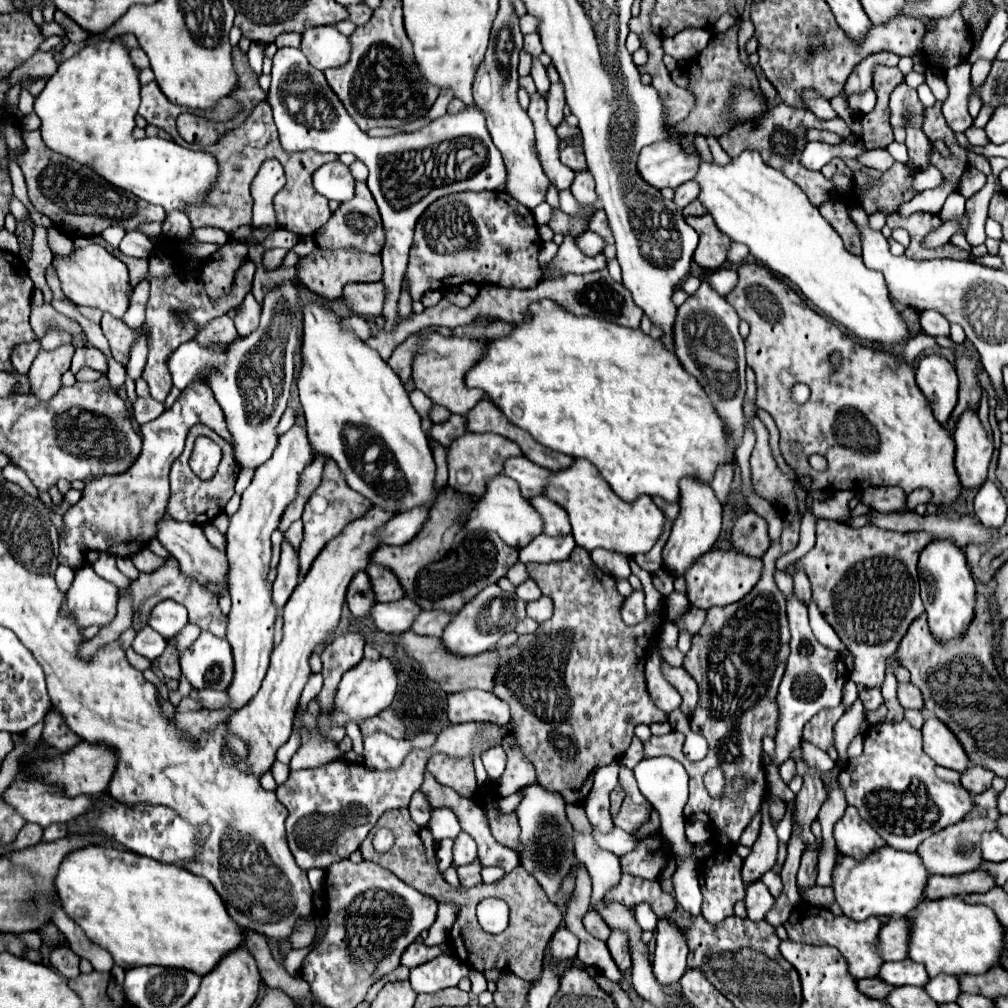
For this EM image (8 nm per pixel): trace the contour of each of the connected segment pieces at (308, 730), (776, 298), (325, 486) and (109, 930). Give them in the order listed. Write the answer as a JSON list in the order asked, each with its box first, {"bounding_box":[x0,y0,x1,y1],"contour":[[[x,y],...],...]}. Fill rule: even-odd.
[{"bounding_box":[290,700,340,770],"contour":[[[312,700],[304,714],[304,726],[302,726],[302,746],[290,760],[290,770],[302,770],[302,768],[318,768],[322,764],[328,764],[336,758],[340,758],[340,750],[332,742],[324,742],[320,736],[314,734],[316,718],[320,710],[316,700]]]},{"bounding_box":[726,262,962,508],"contour":[[[746,262],[746,264],[742,264],[736,272],[738,272],[738,284],[736,284],[736,288],[726,296],[726,300],[734,306],[734,310],[736,310],[738,316],[740,316],[740,320],[746,320],[746,322],[750,324],[750,334],[748,334],[748,338],[746,338],[744,342],[746,342],[746,360],[748,360],[748,366],[756,372],[756,386],[758,386],[756,404],[758,404],[762,410],[766,410],[766,412],[774,418],[774,422],[776,422],[776,426],[778,426],[778,430],[780,430],[780,452],[782,452],[784,460],[786,460],[800,476],[806,474],[808,458],[800,458],[800,460],[792,458],[792,454],[790,454],[790,442],[792,442],[792,440],[796,440],[796,442],[802,444],[806,456],[820,454],[820,456],[824,456],[824,458],[828,460],[828,468],[826,468],[824,472],[816,472],[816,470],[810,468],[810,472],[808,472],[810,478],[812,478],[810,490],[830,490],[830,492],[838,492],[838,490],[854,490],[854,484],[856,484],[858,488],[864,488],[864,486],[870,486],[870,484],[872,484],[872,486],[900,486],[906,494],[910,494],[912,490],[928,488],[928,490],[932,492],[932,504],[934,504],[934,506],[942,508],[942,506],[950,506],[952,502],[956,502],[956,498],[958,498],[960,492],[962,492],[962,484],[960,484],[958,474],[956,474],[956,468],[954,468],[954,440],[952,440],[952,434],[950,434],[940,422],[934,420],[932,408],[930,408],[926,396],[920,392],[920,388],[918,388],[918,384],[916,384],[916,380],[914,380],[914,370],[912,370],[912,366],[906,364],[906,362],[896,360],[894,356],[890,356],[890,354],[886,354],[886,352],[880,352],[880,350],[862,346],[862,344],[858,344],[858,342],[852,342],[852,338],[846,336],[846,334],[842,334],[842,330],[840,330],[838,326],[834,326],[830,320],[824,320],[824,316],[820,316],[818,312],[814,312],[812,308],[808,308],[808,306],[804,304],[804,300],[802,300],[786,282],[782,282],[780,278],[776,278],[768,268],[764,268],[764,266],[756,264],[756,262]],[[836,350],[842,352],[842,364],[840,364],[838,370],[834,370],[834,366],[828,362],[828,352],[836,352]],[[796,382],[804,382],[804,384],[812,390],[810,400],[808,400],[806,404],[802,404],[802,406],[792,404],[792,400],[790,400],[790,388],[792,388],[792,384],[796,384]]]},{"bounding_box":[300,460,372,574],"contour":[[[326,460],[324,464],[324,472],[322,472],[322,482],[320,486],[312,492],[310,500],[306,502],[304,514],[302,514],[302,522],[304,522],[304,540],[300,544],[300,570],[306,574],[312,560],[320,554],[320,550],[332,540],[336,538],[346,524],[362,518],[368,510],[372,508],[372,504],[368,504],[368,500],[364,500],[358,492],[352,492],[352,488],[348,488],[344,484],[344,476],[340,476],[340,468],[336,468],[334,460]]]},{"bounding_box":[54,844,244,976],"contour":[[[90,844],[70,852],[60,864],[54,886],[60,898],[58,902],[68,918],[72,918],[84,930],[88,940],[100,948],[106,948],[112,954],[114,962],[124,970],[144,964],[158,964],[188,968],[204,976],[224,954],[244,942],[242,928],[228,916],[218,892],[204,878],[194,876],[178,866],[160,864],[152,858],[116,848],[112,844]]]}]

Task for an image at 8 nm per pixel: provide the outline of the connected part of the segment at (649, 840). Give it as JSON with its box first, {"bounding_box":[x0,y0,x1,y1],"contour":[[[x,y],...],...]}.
{"bounding_box":[620,830,670,880],"contour":[[[638,830],[632,832],[636,838],[636,848],[624,856],[620,856],[622,874],[640,876],[646,880],[658,880],[660,872],[666,868],[670,860],[670,844],[662,838],[662,834],[650,834],[638,838]]]}

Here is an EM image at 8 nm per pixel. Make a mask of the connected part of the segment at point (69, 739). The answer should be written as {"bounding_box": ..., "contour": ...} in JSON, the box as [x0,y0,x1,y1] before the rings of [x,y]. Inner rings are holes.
{"bounding_box":[42,712,80,752],"contour":[[[48,712],[48,716],[44,718],[44,730],[42,730],[42,740],[48,746],[54,746],[60,752],[66,752],[68,748],[76,746],[80,742],[80,738],[60,720],[58,712]]]}

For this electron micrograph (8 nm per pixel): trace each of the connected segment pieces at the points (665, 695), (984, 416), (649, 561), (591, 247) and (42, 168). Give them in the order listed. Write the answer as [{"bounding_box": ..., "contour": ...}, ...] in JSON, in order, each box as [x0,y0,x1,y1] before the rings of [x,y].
[{"bounding_box":[646,650,680,714],"contour":[[[658,650],[650,652],[646,658],[646,688],[652,702],[666,714],[680,706],[680,694],[662,674],[662,656]]]},{"bounding_box":[978,391,993,440],"contour":[[[983,391],[982,393],[981,402],[978,409],[978,415],[980,420],[982,420],[982,424],[984,424],[984,428],[986,428],[986,431],[988,432],[988,436],[990,436],[990,439],[993,440],[992,429],[988,420],[989,405],[988,405],[988,395],[986,391]]]},{"bounding_box":[632,518,672,574],"contour":[[[668,518],[668,520],[666,520],[666,524],[664,524],[664,532],[662,532],[660,540],[652,546],[652,550],[650,550],[648,554],[636,554],[636,556],[632,556],[632,558],[636,560],[636,564],[638,564],[640,568],[648,570],[650,574],[654,574],[654,572],[658,572],[658,570],[662,570],[662,568],[664,568],[662,550],[664,550],[664,544],[666,544],[668,536],[670,536],[670,528],[672,528],[672,520]]]},{"bounding_box":[576,230,604,256],"contour":[[[590,230],[582,232],[582,234],[576,238],[576,246],[578,246],[584,254],[588,254],[588,256],[596,256],[596,254],[600,254],[600,252],[604,250],[604,242],[602,242],[594,232],[590,232]]]},{"bounding_box":[18,130,166,236],"contour":[[[40,130],[24,132],[24,142],[26,152],[18,156],[18,166],[22,168],[22,174],[26,178],[28,198],[32,206],[52,218],[54,226],[66,236],[98,236],[108,226],[122,226],[124,230],[134,230],[140,222],[162,222],[166,218],[160,206],[152,206],[126,190],[118,190],[90,166],[46,148]]]}]

